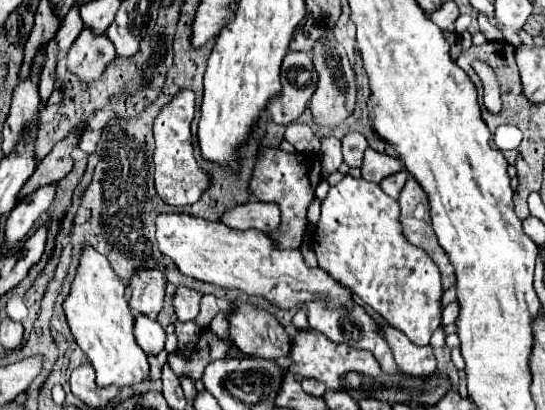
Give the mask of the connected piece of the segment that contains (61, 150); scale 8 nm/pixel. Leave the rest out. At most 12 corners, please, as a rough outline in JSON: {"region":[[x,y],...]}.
{"region":[[78,125],[40,161],[20,189],[16,203],[70,173]]}

